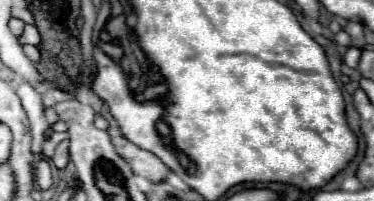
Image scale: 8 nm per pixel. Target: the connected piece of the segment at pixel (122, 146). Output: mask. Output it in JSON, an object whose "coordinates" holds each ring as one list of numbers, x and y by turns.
{"coordinates":[[103,109,101,113,109,121,107,133,109,133,109,137,111,137,113,145,115,145,117,153,127,161,127,165,133,169,133,173,137,173,137,175,141,175,141,177,145,177,145,179,149,179,153,183,163,181,167,177,167,173,169,173,169,167,157,155,153,155,149,151,143,151,137,145,133,145,131,141,127,141,121,135,119,125,115,123,115,119,109,115,107,109]]}

